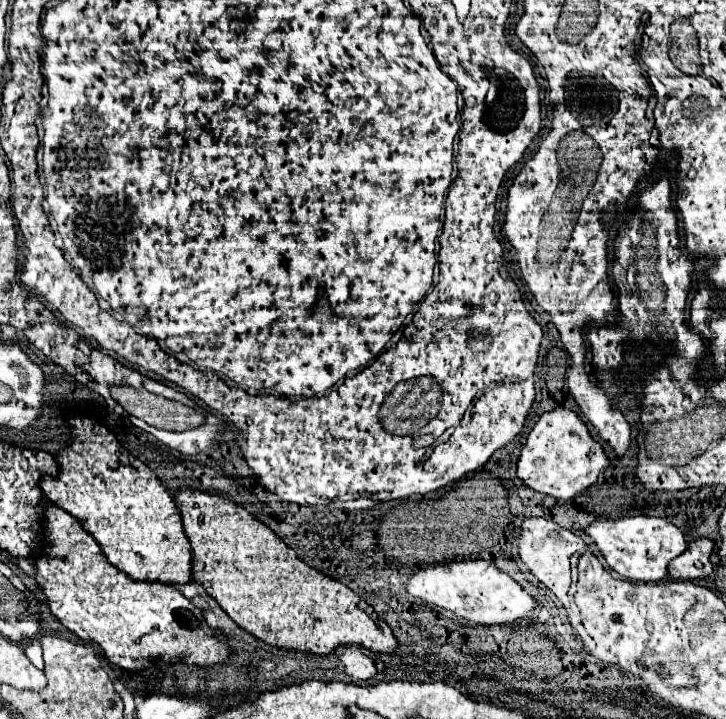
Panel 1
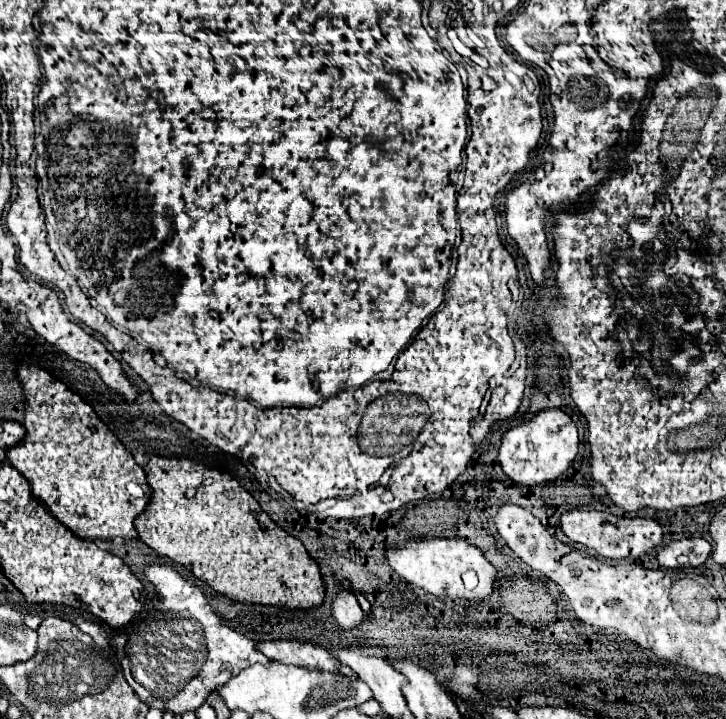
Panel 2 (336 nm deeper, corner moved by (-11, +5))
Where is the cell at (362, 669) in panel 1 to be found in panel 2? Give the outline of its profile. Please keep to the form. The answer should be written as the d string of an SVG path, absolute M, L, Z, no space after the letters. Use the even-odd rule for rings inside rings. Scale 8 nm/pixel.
M346 591L344 593L338 593L334 597L332 613L334 613L334 619L338 621L338 625L342 629L348 629L348 631L358 629L364 623L364 619L366 619L364 611L360 609L358 599L352 593L346 593Z

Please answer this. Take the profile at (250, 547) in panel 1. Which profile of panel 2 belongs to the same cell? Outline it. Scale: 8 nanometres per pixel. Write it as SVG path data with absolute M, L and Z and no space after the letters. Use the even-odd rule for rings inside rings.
M156 457L144 465L148 483L152 487L152 501L148 509L136 519L140 539L160 555L190 569L198 579L208 583L218 593L238 603L262 603L286 609L320 607L326 597L320 565L308 555L300 539L288 535L264 513L258 501L228 473L218 473L190 459Z

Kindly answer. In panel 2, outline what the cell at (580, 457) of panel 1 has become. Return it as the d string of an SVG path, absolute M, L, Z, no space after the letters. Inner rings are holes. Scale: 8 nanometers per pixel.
M544 409L524 425L512 427L504 437L498 461L504 473L518 485L542 485L564 475L578 455L578 429L576 423L562 409Z

